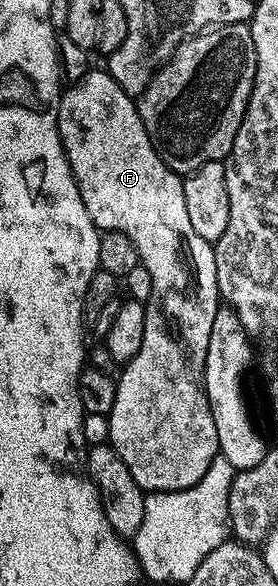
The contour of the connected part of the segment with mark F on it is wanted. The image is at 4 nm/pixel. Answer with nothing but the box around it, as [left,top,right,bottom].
[58,69,220,492]

